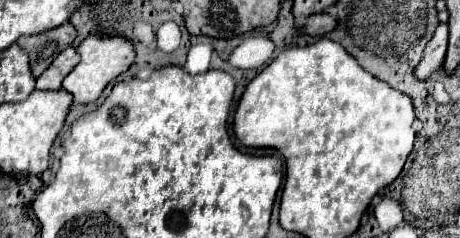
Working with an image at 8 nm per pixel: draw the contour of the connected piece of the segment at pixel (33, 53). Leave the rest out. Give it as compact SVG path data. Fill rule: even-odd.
M65 23L57 29L51 29L51 31L39 33L39 35L21 37L17 41L17 45L23 51L27 51L33 77L39 77L51 65L51 61L61 53L61 49L65 49L73 43L75 37L77 37L75 27L71 23Z

